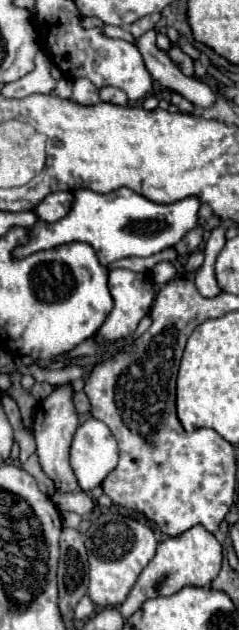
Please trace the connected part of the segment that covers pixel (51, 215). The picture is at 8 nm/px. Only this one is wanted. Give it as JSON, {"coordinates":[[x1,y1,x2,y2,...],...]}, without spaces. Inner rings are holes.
{"coordinates":[[61,191,61,193,51,193,49,197,45,197,45,201,41,201,37,205,37,209,33,209,33,211,37,213,37,217,41,221,53,223,53,221,63,219,69,213,71,205,73,205,73,193],[67,203,69,203,69,207,67,207]]}

